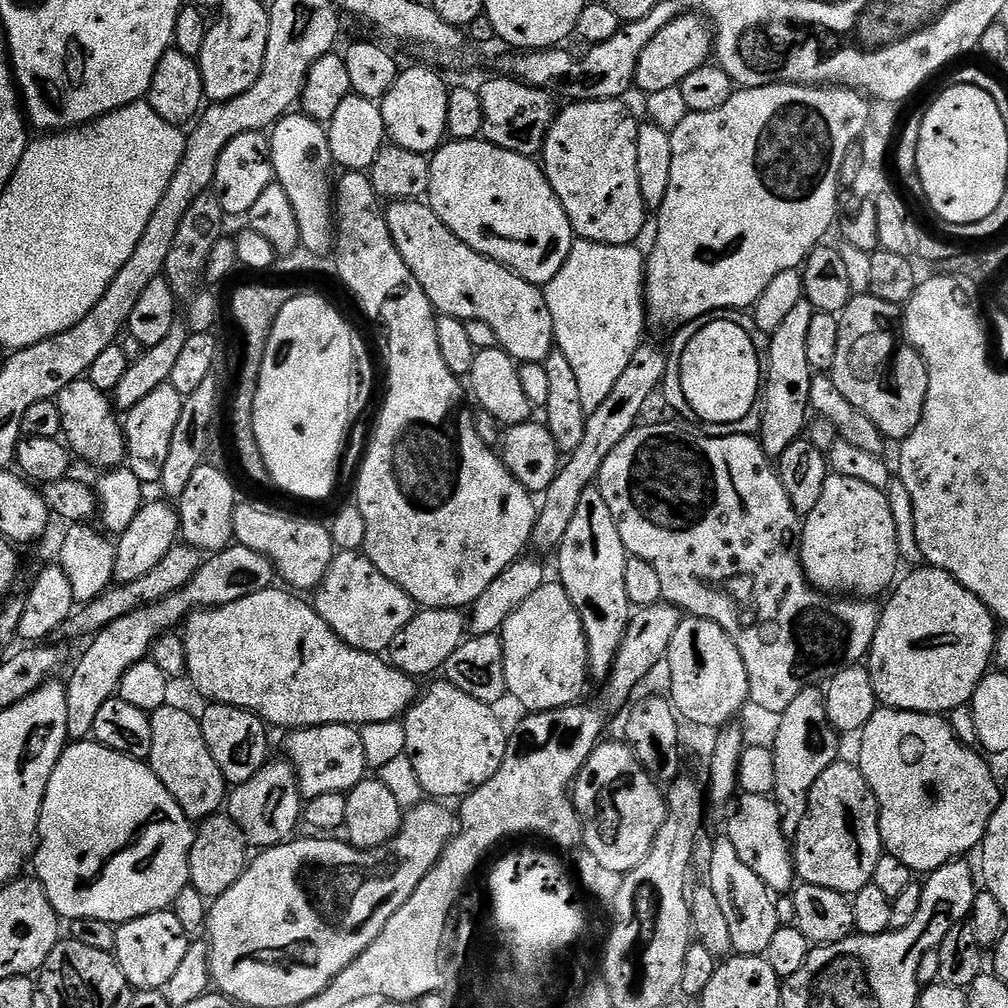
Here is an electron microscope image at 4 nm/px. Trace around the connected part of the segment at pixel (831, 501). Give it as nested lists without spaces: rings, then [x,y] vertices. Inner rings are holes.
[[[829,473],[818,505],[805,515],[801,527],[800,561],[809,580],[821,590],[853,588],[864,598],[883,597],[897,583],[896,571],[902,566],[887,493],[855,478]]]

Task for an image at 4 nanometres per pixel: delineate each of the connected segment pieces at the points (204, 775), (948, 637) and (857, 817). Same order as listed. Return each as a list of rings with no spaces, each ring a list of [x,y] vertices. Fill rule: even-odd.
[[[167,704],[152,712],[150,718],[153,741],[148,763],[153,772],[192,821],[215,815],[227,799],[228,783],[218,762],[210,755],[197,715]]]
[[[931,566],[913,567],[908,577],[901,579],[891,589],[890,595],[883,601],[878,630],[874,634],[874,642],[866,657],[866,667],[870,674],[870,682],[874,686],[874,694],[877,701],[885,708],[897,708],[900,712],[930,712],[933,714],[950,714],[958,706],[968,704],[971,701],[974,690],[978,690],[978,682],[987,676],[994,664],[996,655],[996,642],[998,633],[998,621],[992,611],[987,608],[962,582],[958,582],[946,570]]]
[[[844,758],[837,759],[835,764],[826,766],[826,770],[822,770],[822,774],[818,778],[818,782],[814,782],[814,786],[808,792],[808,809],[802,818],[802,822],[798,826],[794,837],[794,859],[796,861],[796,875],[805,884],[813,884],[814,886],[822,886],[826,890],[834,890],[841,892],[843,896],[849,898],[856,895],[858,890],[862,890],[866,885],[871,884],[874,878],[874,866],[878,866],[880,857],[884,852],[884,843],[880,837],[880,807],[878,806],[878,798],[874,794],[874,790],[870,790],[870,786],[866,782],[866,778],[862,774],[862,770],[855,763],[847,764]]]

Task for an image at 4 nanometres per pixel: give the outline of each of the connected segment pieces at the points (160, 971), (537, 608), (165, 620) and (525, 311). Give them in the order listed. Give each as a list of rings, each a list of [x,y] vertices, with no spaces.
[[[170,910],[154,912],[126,921],[115,931],[114,955],[117,966],[121,968],[130,988],[135,991],[161,991],[178,970],[182,958],[186,958],[190,934],[182,928],[181,923]]]
[[[545,582],[510,618],[506,618],[502,629],[504,642],[504,661],[506,662],[506,686],[508,696],[516,699],[529,713],[549,712],[555,708],[565,708],[577,703],[584,692],[584,683],[589,683],[588,647],[586,634],[582,626],[582,618],[578,618],[578,610],[574,610],[574,602],[570,602],[570,594],[558,582]]]
[[[233,542],[222,551],[211,553],[194,578],[190,578],[190,582],[174,594],[134,610],[126,614],[126,618],[118,618],[118,622],[110,622],[110,626],[91,637],[89,644],[92,645],[81,654],[72,677],[66,680],[66,726],[69,737],[76,742],[91,737],[99,708],[119,693],[122,674],[126,674],[130,666],[145,660],[158,637],[183,625],[199,609],[221,608],[230,602],[250,598],[250,594],[273,587],[276,579],[276,567],[270,558],[258,554],[258,550],[250,550]]]
[[[393,200],[384,208],[384,217],[398,254],[402,254],[406,266],[410,266],[440,316],[486,322],[494,330],[497,345],[509,352],[513,360],[520,364],[544,363],[554,350],[556,335],[550,306],[546,306],[544,293],[537,285],[466,246],[427,203]]]

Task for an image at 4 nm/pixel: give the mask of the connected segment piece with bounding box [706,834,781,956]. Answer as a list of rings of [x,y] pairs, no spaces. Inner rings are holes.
[[[720,834],[712,844],[712,861],[708,864],[706,884],[714,890],[714,894],[718,894],[718,903],[722,905],[726,922],[730,925],[732,952],[741,956],[764,956],[775,932],[781,928],[776,901],[773,893],[769,892],[762,882],[762,878],[758,878],[758,874],[754,874],[754,870],[750,870],[750,866],[746,866],[742,858],[738,858],[738,850],[734,850],[734,842],[730,842],[727,834]]]

